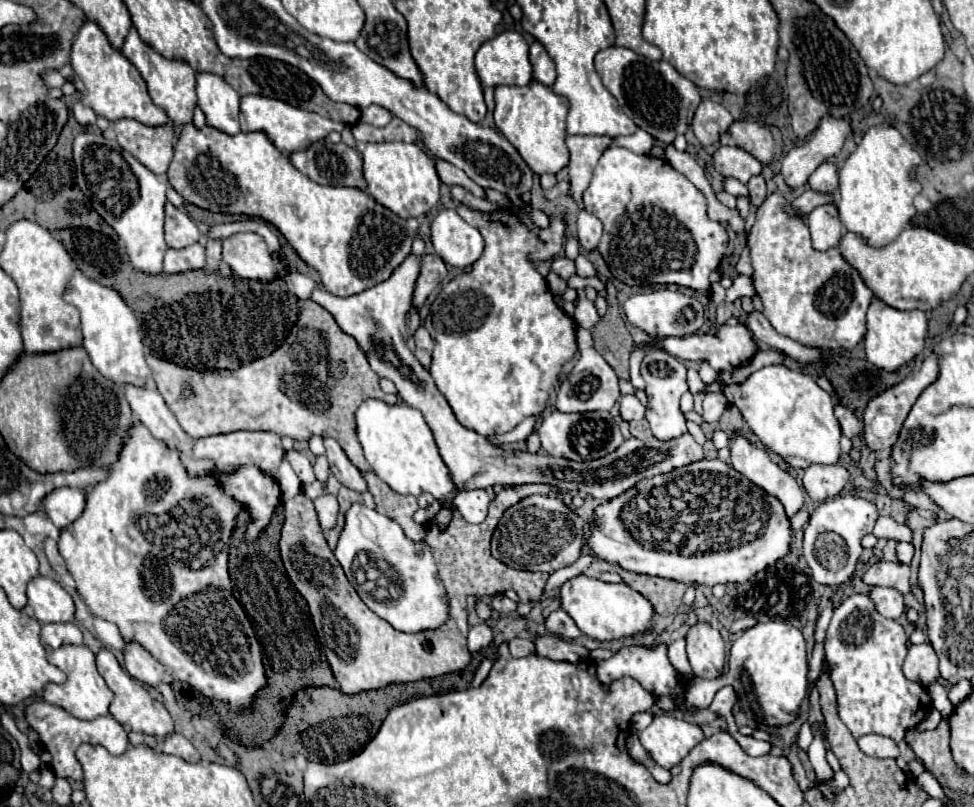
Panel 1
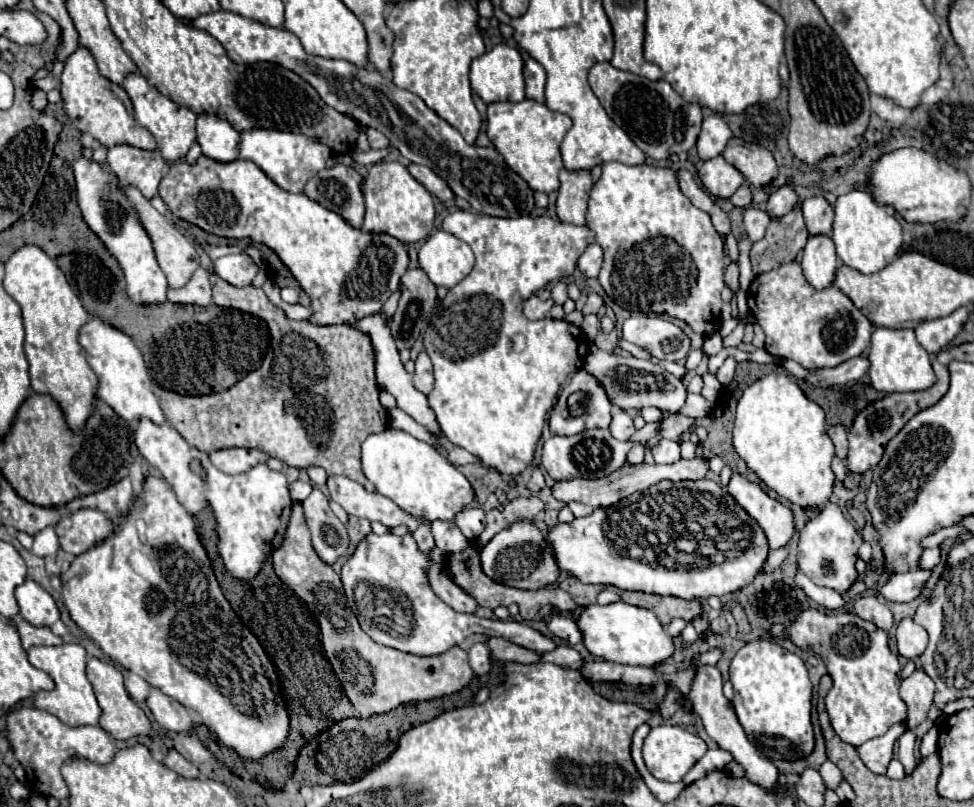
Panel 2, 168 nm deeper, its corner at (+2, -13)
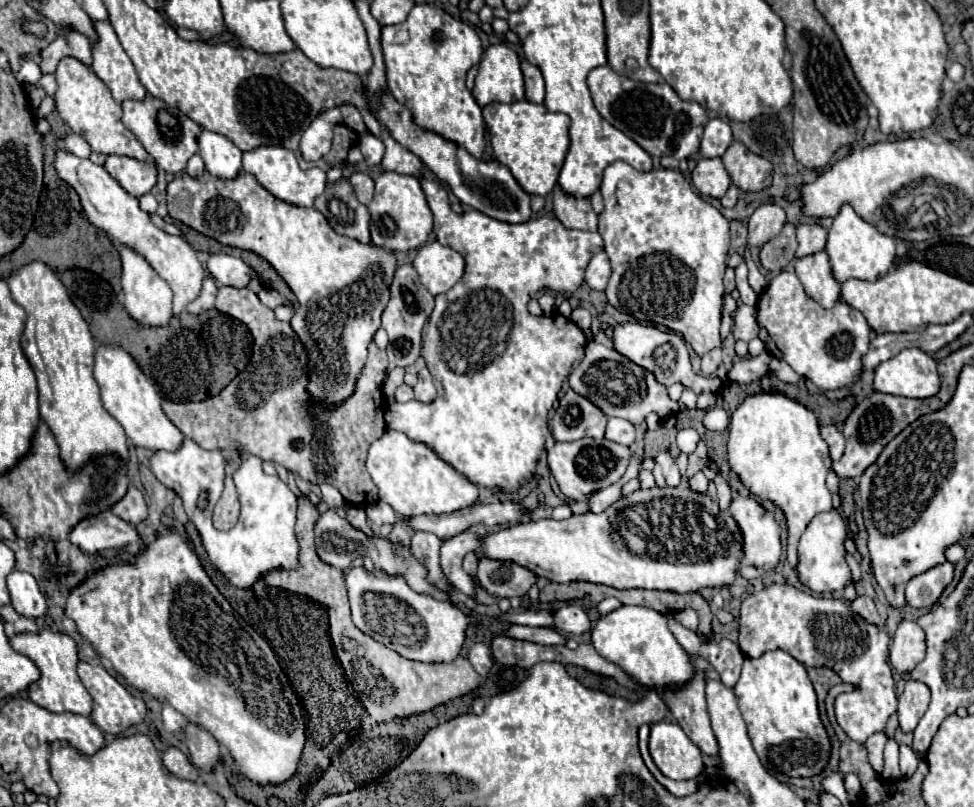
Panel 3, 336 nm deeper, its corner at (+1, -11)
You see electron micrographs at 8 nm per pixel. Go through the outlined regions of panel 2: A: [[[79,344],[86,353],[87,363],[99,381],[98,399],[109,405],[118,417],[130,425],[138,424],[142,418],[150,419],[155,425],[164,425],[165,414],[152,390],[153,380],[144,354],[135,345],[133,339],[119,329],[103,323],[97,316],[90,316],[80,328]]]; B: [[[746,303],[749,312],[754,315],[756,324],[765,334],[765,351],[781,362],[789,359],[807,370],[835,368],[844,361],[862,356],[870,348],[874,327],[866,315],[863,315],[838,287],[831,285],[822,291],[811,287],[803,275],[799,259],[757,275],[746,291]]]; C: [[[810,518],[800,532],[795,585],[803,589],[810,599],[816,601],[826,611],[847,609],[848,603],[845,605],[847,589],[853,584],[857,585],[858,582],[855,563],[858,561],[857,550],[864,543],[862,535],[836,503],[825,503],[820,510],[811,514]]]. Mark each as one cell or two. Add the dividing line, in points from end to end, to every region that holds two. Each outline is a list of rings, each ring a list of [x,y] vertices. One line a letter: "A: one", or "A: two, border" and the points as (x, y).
A: one
B: one
C: two, border (798, 568), (818, 586), (833, 588), (845, 596)

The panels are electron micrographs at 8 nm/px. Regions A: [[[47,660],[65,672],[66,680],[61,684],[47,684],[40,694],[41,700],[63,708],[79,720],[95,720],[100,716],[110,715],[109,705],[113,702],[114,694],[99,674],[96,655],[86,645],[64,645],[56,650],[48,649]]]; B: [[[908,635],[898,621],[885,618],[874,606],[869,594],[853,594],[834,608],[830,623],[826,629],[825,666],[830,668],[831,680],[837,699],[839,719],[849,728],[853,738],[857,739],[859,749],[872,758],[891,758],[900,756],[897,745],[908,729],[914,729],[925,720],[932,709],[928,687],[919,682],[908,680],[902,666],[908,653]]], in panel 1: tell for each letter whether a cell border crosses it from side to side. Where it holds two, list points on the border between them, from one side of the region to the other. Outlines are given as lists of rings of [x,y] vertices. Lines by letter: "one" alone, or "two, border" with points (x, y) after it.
A: one
B: two, border (857, 739), (868, 733), (877, 733), (890, 737), (896, 743)

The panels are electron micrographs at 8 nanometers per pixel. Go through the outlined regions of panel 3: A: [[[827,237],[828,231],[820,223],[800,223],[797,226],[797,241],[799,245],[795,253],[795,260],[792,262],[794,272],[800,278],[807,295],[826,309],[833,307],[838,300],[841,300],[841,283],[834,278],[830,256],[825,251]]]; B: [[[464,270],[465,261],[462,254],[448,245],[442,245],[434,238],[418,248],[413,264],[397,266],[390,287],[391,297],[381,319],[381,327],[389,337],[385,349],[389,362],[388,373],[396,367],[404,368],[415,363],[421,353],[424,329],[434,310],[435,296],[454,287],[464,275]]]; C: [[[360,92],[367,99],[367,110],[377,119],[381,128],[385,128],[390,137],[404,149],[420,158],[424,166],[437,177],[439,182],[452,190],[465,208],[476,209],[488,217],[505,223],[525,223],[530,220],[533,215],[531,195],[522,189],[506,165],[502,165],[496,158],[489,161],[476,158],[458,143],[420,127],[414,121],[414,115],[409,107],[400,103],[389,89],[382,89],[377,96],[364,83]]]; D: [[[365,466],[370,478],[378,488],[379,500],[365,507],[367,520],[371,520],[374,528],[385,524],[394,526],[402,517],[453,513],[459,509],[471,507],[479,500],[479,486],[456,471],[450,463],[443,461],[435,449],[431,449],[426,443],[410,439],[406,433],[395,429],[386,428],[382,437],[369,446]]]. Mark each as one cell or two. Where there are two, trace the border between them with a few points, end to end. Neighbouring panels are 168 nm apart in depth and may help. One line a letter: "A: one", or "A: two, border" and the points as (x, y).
A: two, border (824, 250), (817, 250), (795, 258)
B: two, border (413, 264), (412, 266), (423, 286), (435, 295)
C: one
D: two, border (379, 499), (381, 502), (386, 503), (398, 518)

